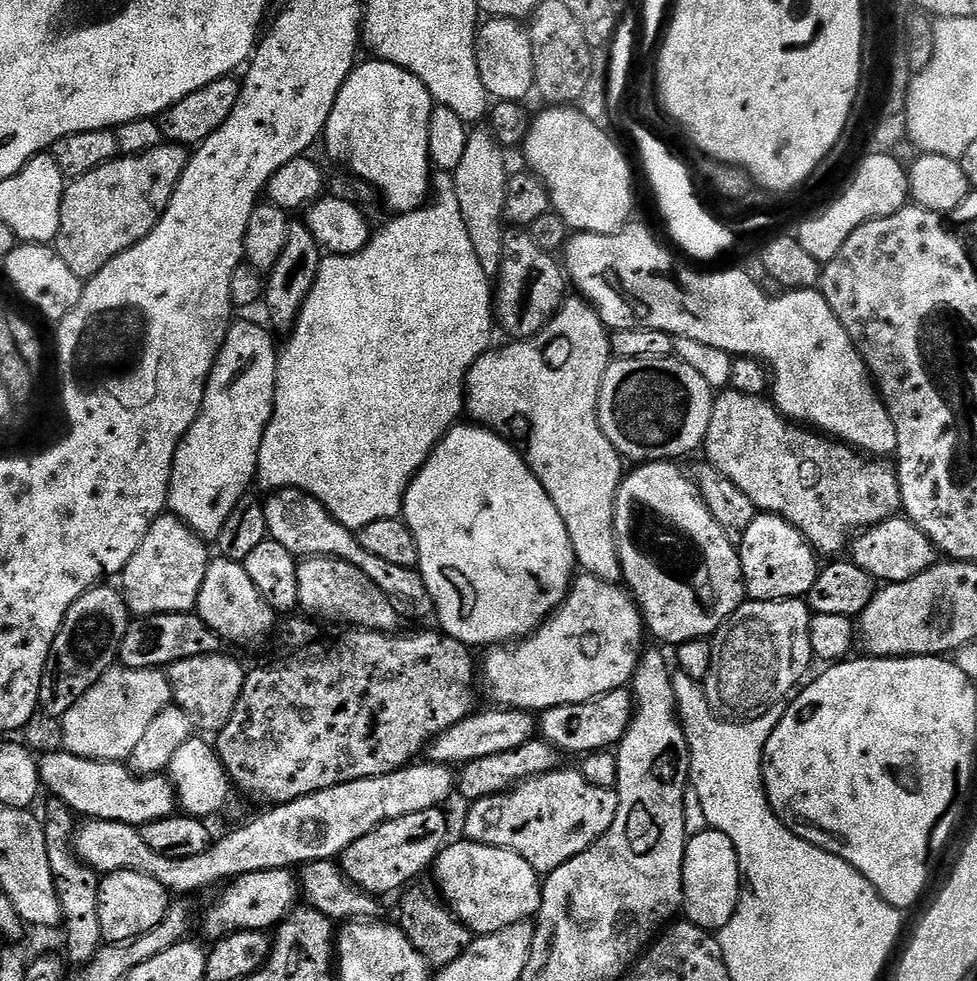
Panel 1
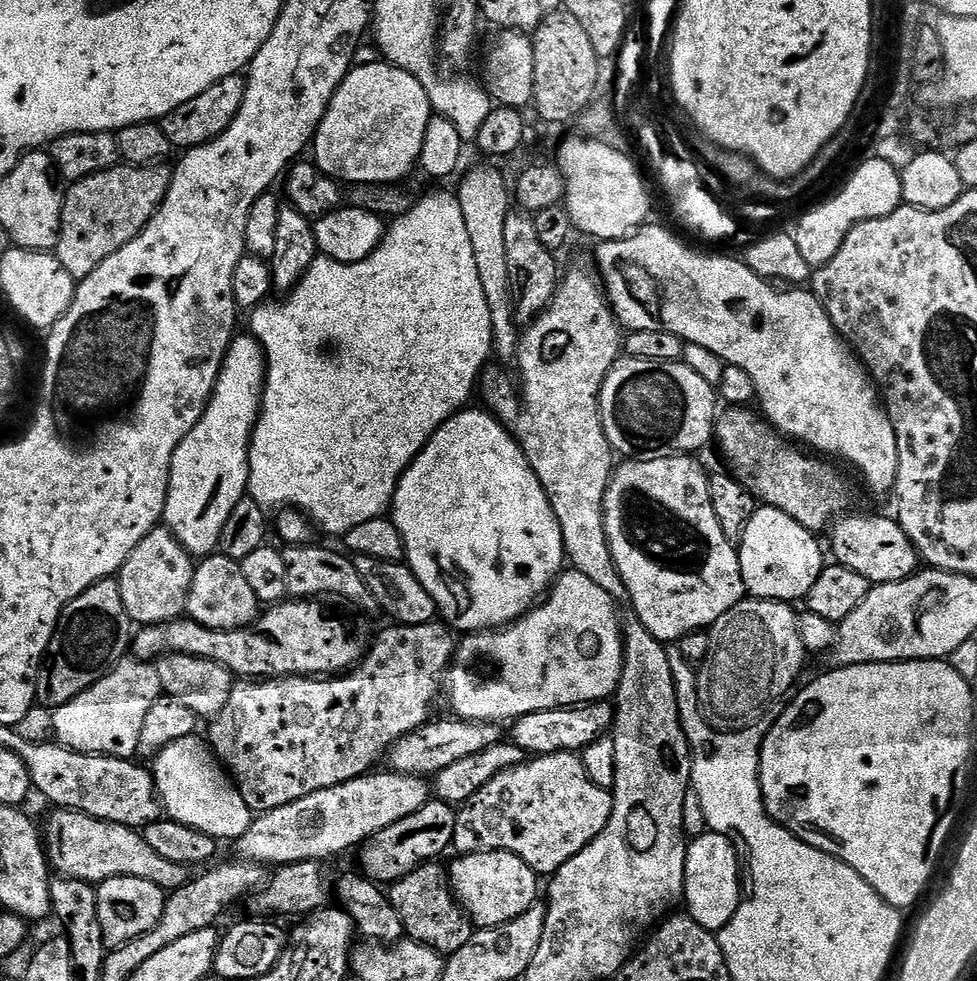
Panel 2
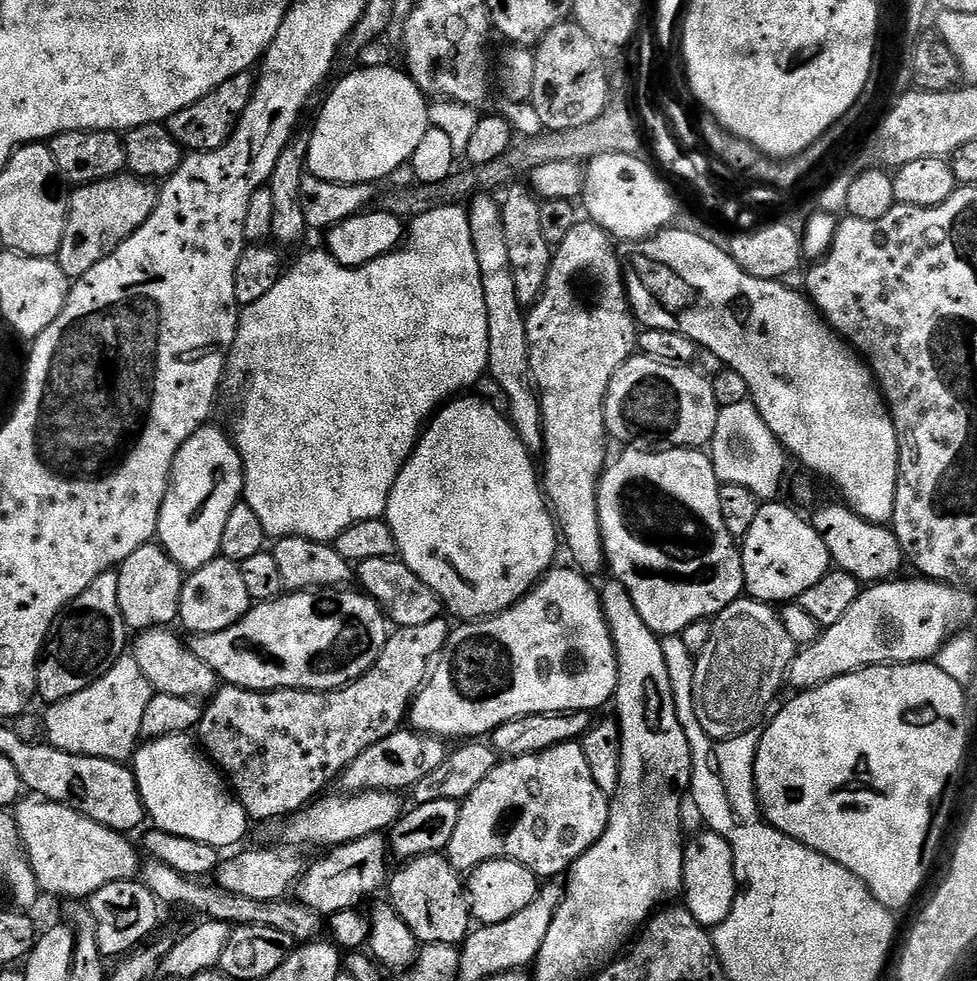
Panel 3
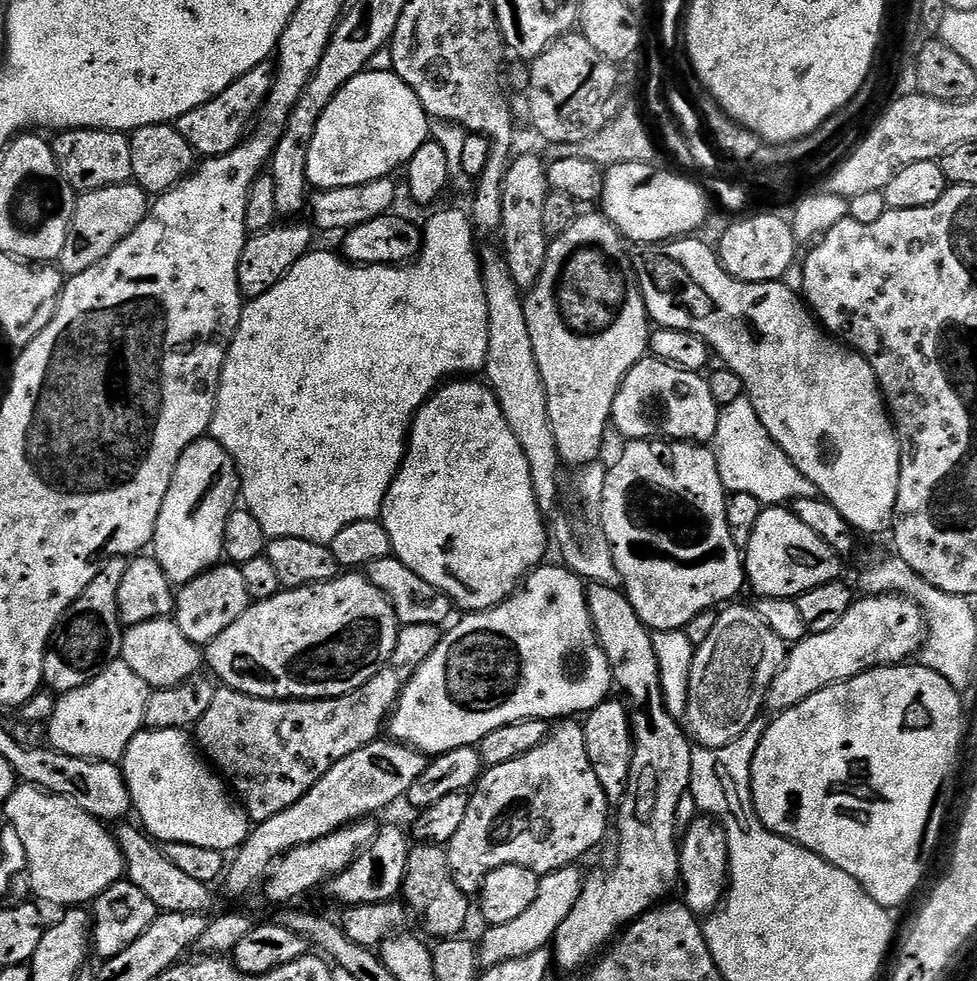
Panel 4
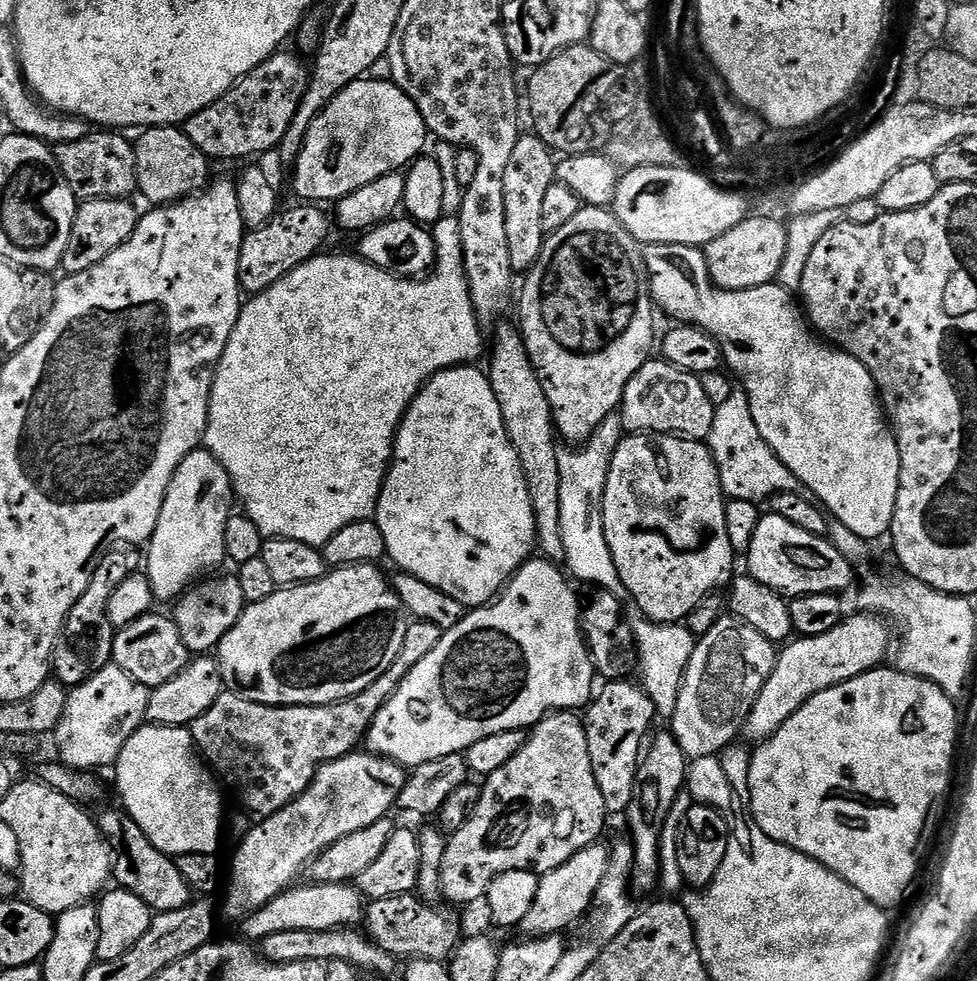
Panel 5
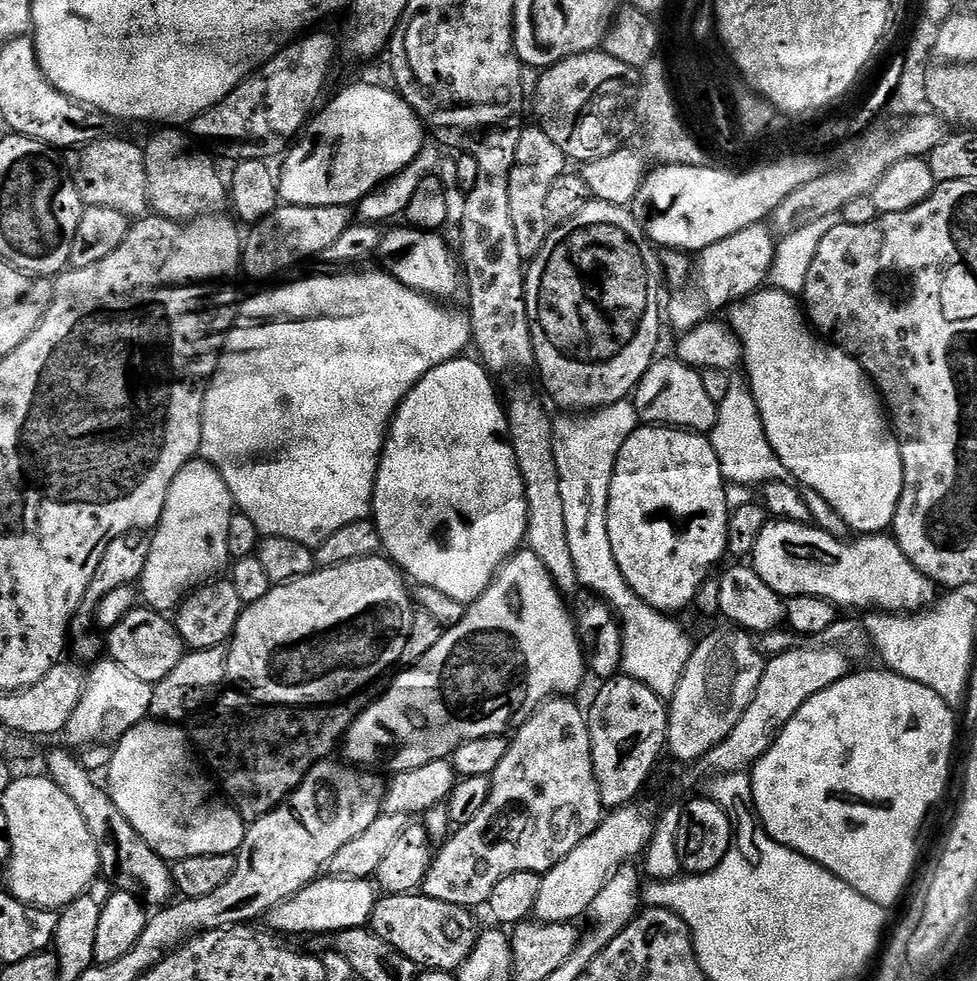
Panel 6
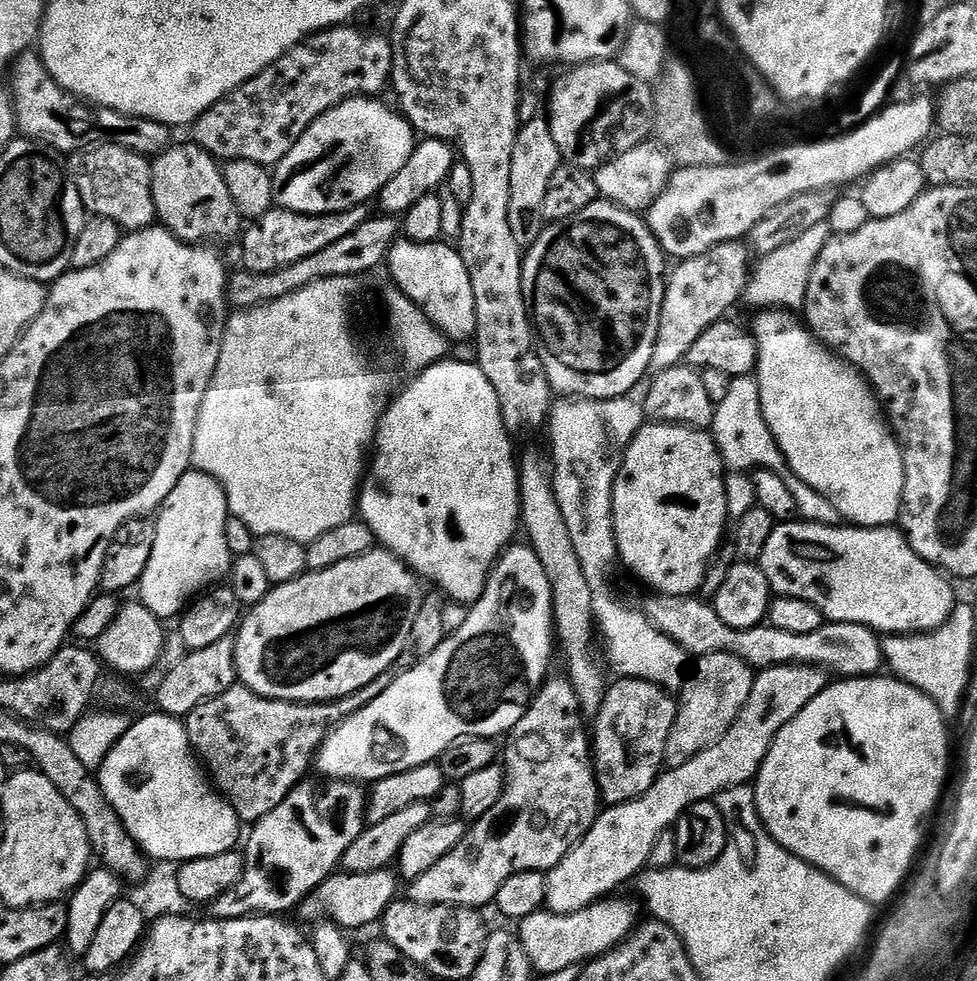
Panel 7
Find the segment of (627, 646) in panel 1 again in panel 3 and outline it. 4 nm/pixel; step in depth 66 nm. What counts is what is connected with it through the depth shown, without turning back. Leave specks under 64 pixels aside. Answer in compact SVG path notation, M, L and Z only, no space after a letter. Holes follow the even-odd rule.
M553 567L548 575L531 592L525 594L513 608L507 608L498 616L488 616L485 620L470 620L461 623L456 626L460 628L453 627L449 631L444 651L440 653L424 687L420 689L416 699L412 702L410 724L415 731L423 732L429 736L447 738L449 741L456 740L454 742L463 741L465 738L484 738L491 734L495 728L502 726L502 722L510 722L530 714L546 714L547 712L592 712L597 710L596 708L602 707L607 700L609 703L615 697L616 683L618 682L616 651L608 623L604 617L604 605L600 599L597 585L592 585L588 581L591 579L575 567L560 567Z

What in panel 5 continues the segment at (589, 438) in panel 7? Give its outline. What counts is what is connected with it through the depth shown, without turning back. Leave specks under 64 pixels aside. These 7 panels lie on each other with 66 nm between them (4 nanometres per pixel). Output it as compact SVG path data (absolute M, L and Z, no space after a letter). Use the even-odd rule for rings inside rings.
M619 415L607 416L594 430L590 439L579 446L568 446L558 454L558 502L562 509L562 546L564 547L563 563L568 564L567 571L573 577L577 576L582 583L592 588L605 588L610 594L621 598L628 596L622 578L618 578L618 566L614 566L614 558L610 554L610 546L606 542L604 529L604 495L606 494L606 478L610 474L612 454L618 450L620 441L624 439L626 429L623 419ZM643 614L633 615L630 623L636 639L639 683L653 700L657 717L671 718L678 710L678 696L698 638L683 623L656 624Z

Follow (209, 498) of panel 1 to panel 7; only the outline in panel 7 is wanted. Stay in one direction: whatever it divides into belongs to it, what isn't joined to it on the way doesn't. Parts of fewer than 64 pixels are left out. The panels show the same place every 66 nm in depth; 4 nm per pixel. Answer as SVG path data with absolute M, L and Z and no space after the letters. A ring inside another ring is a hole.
M190 470L178 478L178 486L160 505L155 517L156 537L150 562L138 585L139 603L144 604L162 622L179 617L193 598L219 585L232 571L234 559L226 546L226 522L230 513L222 486L205 472Z

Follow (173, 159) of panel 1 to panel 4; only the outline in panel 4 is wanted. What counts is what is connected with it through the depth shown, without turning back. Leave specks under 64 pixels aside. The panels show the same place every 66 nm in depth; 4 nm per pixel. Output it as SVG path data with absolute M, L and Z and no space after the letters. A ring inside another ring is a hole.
M135 182L79 193L72 215L72 228L58 261L60 271L65 277L77 276L82 274L82 270L90 270L94 262L102 262L102 258L106 258L110 250L118 247L127 236L134 234L136 227L146 218L149 207L149 193Z

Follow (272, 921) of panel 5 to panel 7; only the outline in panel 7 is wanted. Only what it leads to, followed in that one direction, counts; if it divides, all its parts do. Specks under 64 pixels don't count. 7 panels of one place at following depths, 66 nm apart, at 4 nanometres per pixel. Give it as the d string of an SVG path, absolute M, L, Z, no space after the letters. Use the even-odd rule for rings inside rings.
M383 868L370 874L354 874L353 872L337 871L323 880L307 898L301 902L298 915L304 920L320 922L327 918L333 924L339 924L345 930L364 928L383 917L384 912L397 899L395 871Z

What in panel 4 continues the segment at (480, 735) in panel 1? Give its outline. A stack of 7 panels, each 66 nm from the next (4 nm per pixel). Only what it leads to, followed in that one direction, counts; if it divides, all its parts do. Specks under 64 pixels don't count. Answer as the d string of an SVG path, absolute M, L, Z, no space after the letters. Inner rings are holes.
M381 738L354 750L354 754L342 758L307 794L298 798L294 806L282 810L282 814L274 814L274 818L262 821L249 831L226 868L229 894L244 896L252 884L267 881L270 869L290 849L326 838L347 824L375 817L375 812L390 807L395 800L403 801L428 762L425 753L391 738Z

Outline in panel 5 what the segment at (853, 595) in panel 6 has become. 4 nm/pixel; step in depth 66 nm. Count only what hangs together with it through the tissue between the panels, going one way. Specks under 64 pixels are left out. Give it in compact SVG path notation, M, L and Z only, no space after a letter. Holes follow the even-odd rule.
M771 514L761 515L758 530L754 530L754 542L746 553L747 571L765 586L784 598L822 594L823 592L843 593L843 588L852 584L853 565L832 545L832 541L810 534L794 522Z

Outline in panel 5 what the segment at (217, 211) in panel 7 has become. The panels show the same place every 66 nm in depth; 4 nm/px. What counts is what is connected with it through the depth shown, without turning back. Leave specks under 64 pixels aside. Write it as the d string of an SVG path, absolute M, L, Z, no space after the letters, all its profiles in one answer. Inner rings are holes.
M157 124L154 128L145 128L135 137L136 150L136 186L139 195L144 195L152 206L167 206L186 196L195 196L209 183L207 156L190 142L183 127Z

